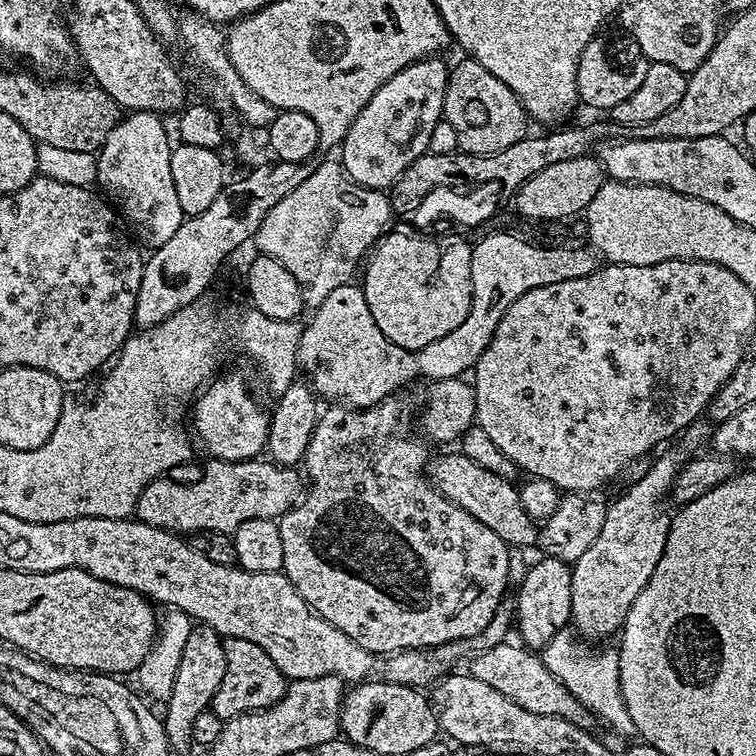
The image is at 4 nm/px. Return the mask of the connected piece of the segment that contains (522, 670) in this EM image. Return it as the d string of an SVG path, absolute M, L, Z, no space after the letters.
M505 642L493 648L481 648L467 661L467 675L478 678L478 682L486 682L486 686L498 690L498 694L506 694L510 702L522 706L522 710L530 710L534 714L554 714L558 718L566 718L582 728L591 729L594 717L582 702L562 686L554 674L544 665L543 659L535 651L529 650L519 643Z

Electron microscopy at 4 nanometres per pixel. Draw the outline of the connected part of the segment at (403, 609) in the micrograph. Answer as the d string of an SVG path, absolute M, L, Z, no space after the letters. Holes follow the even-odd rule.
M393 394L384 400L379 400L377 404L369 408L328 406L327 409L325 407L316 422L316 429L306 446L306 454L302 461L303 475L306 477L307 483L309 480L312 485L309 488L307 485L302 499L278 520L282 534L284 577L294 586L294 590L298 590L298 594L308 603L308 607L312 611L317 612L326 622L330 622L330 626L342 630L342 634L346 634L346 638L358 642L358 646L370 650L373 654L405 652L408 648L431 650L437 648L439 644L450 644L453 640L471 640L472 637L480 635L482 630L486 630L486 626L490 626L490 618L494 618L498 606L505 599L504 587L508 584L509 545L505 544L502 538L498 538L498 534L494 534L494 530L482 526L482 522L478 522L478 518L474 518L470 514L466 514L466 510L454 506L454 502L450 502L443 494L437 492L421 473L420 476L416 473L416 468L421 469L427 465L430 459L427 443L419 444L412 436L392 436L392 432L406 431L408 419L411 416L413 419L414 416L414 408L412 412L411 406L406 401L399 400L400 398L399 395ZM336 432L352 432L353 437L346 437L344 444L348 448L354 447L355 444L360 447L353 460L346 449L336 448Z

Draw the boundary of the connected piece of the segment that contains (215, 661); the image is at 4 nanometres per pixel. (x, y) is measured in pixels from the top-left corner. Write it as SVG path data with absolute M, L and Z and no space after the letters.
M197 623L190 630L190 638L186 638L182 662L178 662L178 674L174 674L174 690L170 690L170 698L166 701L165 708L168 709L164 712L164 724L162 720L162 735L173 753L188 752L194 748L192 739L194 718L209 711L214 694L222 682L222 674L225 672L224 640L219 632L207 624Z

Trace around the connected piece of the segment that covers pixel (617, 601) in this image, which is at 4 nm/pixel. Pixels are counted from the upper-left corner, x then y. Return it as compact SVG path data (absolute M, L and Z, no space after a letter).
M681 457L653 459L646 474L631 481L629 488L613 504L607 505L598 538L571 565L570 624L577 633L580 631L592 640L600 640L603 636L615 637L623 629L626 614L630 606L634 606L634 598L638 598L646 582L650 582L650 574L654 574L654 566L658 566L666 550L672 516L664 499L669 499L681 467Z

